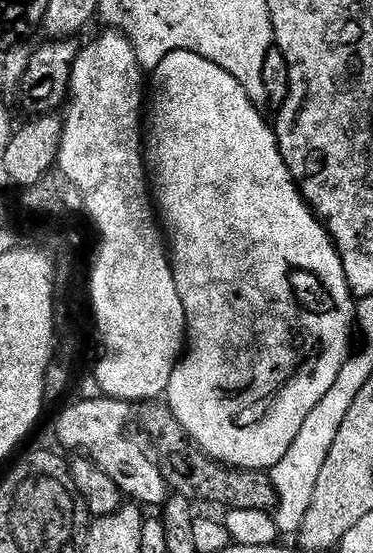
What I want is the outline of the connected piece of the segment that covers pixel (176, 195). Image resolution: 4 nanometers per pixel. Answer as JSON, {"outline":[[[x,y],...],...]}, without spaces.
{"outline":[[[180,49],[165,55],[165,59],[161,59],[159,66],[153,70],[152,77],[155,78],[149,81],[149,120],[145,125],[145,164],[153,205],[169,246],[177,295],[181,295],[187,316],[185,352],[169,379],[165,404],[171,408],[181,427],[185,427],[192,442],[214,461],[233,469],[269,471],[285,459],[289,447],[293,447],[293,439],[297,439],[305,419],[309,419],[309,411],[313,411],[313,407],[325,399],[329,387],[337,383],[337,375],[341,375],[343,364],[349,356],[347,348],[351,345],[351,329],[353,333],[357,321],[357,301],[351,296],[351,288],[345,279],[345,267],[341,267],[339,253],[330,235],[307,206],[307,200],[300,193],[289,167],[285,167],[285,159],[281,159],[274,128],[259,114],[262,113],[260,106],[252,103],[245,87],[241,87],[229,71],[217,67],[217,63],[205,59],[200,53]]]}

